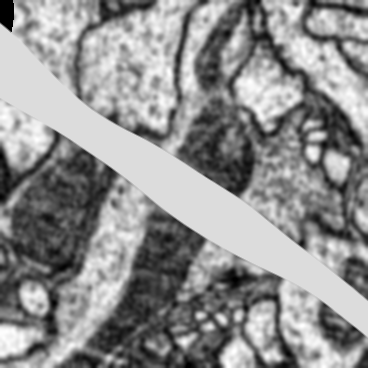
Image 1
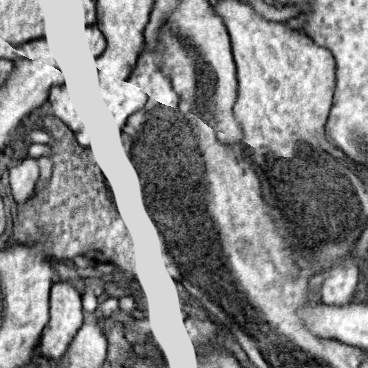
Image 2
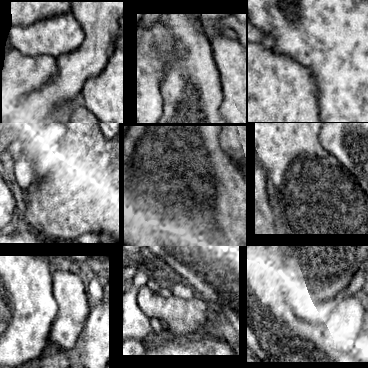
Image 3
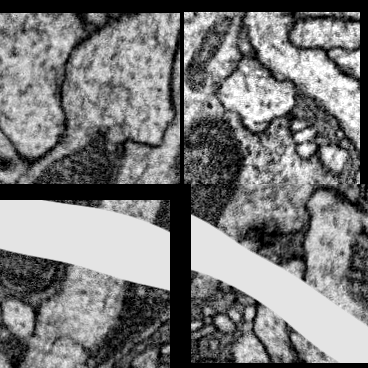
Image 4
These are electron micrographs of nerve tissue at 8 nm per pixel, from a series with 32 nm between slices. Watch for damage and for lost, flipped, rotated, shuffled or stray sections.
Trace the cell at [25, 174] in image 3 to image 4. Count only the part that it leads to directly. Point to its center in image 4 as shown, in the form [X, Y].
[334, 157]

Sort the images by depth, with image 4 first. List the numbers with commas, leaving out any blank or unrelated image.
4, 1, 2, 3

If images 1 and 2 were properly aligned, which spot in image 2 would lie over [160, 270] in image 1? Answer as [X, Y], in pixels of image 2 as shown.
[190, 242]

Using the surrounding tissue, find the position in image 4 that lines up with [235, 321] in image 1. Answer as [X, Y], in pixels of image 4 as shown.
[244, 317]

